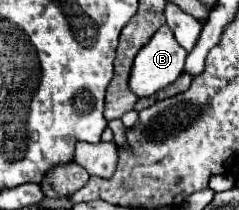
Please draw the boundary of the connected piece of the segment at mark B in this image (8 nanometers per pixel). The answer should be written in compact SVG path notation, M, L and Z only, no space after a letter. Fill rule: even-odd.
M164 24L152 40L136 54L130 72L130 90L142 98L172 84L184 70L186 50L174 40L172 30Z

